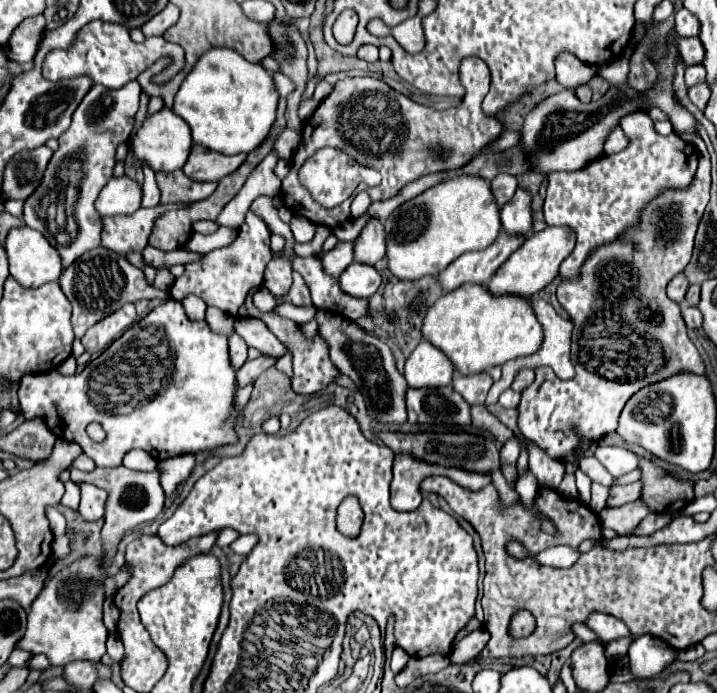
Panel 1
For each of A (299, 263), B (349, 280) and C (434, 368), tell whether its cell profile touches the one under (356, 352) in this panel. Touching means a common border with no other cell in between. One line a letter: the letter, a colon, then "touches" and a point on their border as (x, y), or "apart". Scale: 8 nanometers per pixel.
A: touches (336, 313)
B: apart
C: touches (405, 379)

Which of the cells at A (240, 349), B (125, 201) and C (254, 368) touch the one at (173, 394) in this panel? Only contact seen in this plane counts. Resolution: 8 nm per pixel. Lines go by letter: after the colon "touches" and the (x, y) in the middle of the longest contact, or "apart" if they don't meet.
A: touches (229, 356)
B: apart
C: touches (235, 380)

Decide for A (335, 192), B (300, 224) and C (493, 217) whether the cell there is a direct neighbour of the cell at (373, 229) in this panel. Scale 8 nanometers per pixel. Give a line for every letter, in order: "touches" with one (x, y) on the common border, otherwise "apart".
A: apart
B: apart
C: touches (385, 238)

